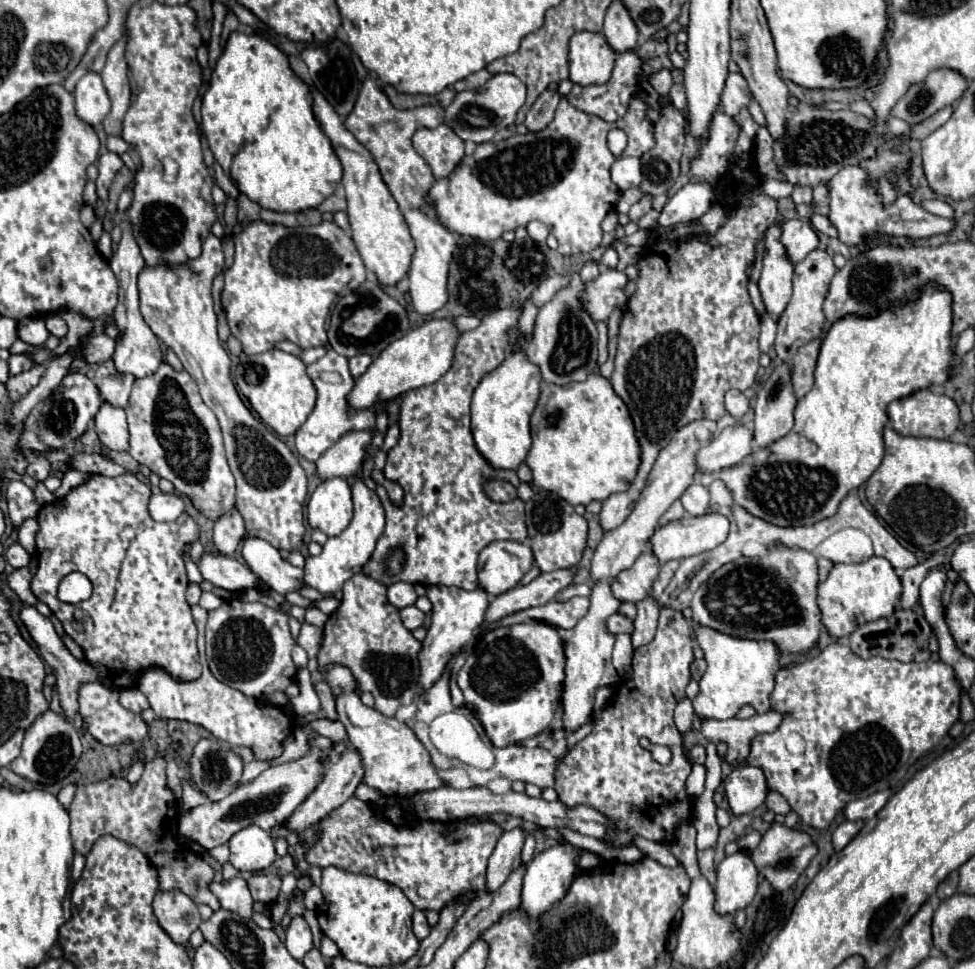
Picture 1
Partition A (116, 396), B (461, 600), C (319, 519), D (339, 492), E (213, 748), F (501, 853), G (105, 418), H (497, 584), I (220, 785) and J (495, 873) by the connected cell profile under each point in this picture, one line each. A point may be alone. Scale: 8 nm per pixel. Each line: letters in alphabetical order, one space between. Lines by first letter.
A
B
C D
E I
F J
G
H

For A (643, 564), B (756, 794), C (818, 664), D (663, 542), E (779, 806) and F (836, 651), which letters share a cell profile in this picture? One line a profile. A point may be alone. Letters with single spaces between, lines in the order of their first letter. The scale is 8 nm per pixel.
A
B
C F
D
E

